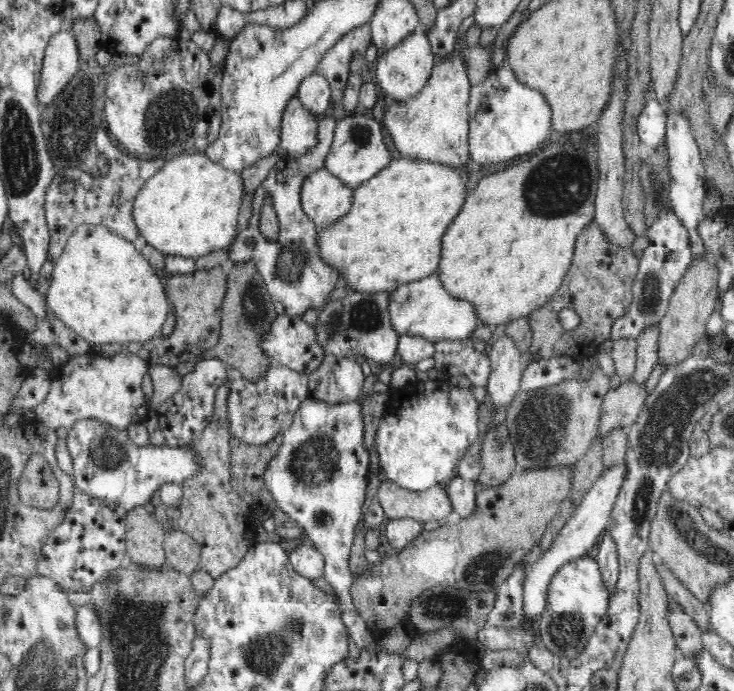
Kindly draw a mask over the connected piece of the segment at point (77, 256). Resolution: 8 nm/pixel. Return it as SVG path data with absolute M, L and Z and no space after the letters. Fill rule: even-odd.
M90 224L77 226L75 233L68 238L68 242L66 242L66 246L64 246L64 252L60 254L58 262L53 266L52 280L48 292L46 292L45 300L47 307L50 307L50 309L55 312L55 316L67 327L67 329L74 330L76 334L86 339L93 350L100 344L127 344L129 342L146 342L146 340L152 340L152 338L161 334L167 318L168 308L170 308L170 305L168 305L168 297L166 297L165 284L160 281L160 272L156 272L152 269L148 260L140 253L140 244L130 242L129 240L118 236L108 227Z

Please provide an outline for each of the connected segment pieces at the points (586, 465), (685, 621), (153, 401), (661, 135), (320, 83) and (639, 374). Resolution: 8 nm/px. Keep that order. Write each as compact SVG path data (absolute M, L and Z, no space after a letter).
M602 437L594 440L588 452L579 460L575 477L572 478L572 494L570 499L574 507L582 502L582 498L590 487L598 480L598 477L606 469L603 466L603 445Z
M680 606L672 608L667 617L677 646L681 648L685 657L698 654L702 650L702 642L701 630L696 624L696 620L680 609Z
M162 365L149 366L147 374L153 384L153 394L146 404L144 415L157 414L158 408L167 398L174 396L181 387L181 378L176 369Z
M655 98L648 99L637 119L637 133L641 142L652 150L658 148L665 140L666 125L666 107Z
M316 73L300 84L296 97L304 109L316 116L325 113L332 102L329 83Z
M659 326L648 328L646 332L640 334L637 338L636 347L636 366L633 374L633 382L642 384L646 382L656 362L658 362L657 346L659 341Z

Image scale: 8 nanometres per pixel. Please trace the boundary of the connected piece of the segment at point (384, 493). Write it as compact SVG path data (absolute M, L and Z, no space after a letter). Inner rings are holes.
M382 481L377 490L377 500L388 520L414 518L418 522L445 522L453 505L444 486L438 485L422 492L401 489L394 481Z

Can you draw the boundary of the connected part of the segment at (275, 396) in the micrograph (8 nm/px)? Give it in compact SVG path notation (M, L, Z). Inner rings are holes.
M272 361L266 374L258 380L246 380L240 375L232 377L225 402L225 428L229 436L246 444L261 445L287 431L292 426L296 410L308 397L307 376Z

